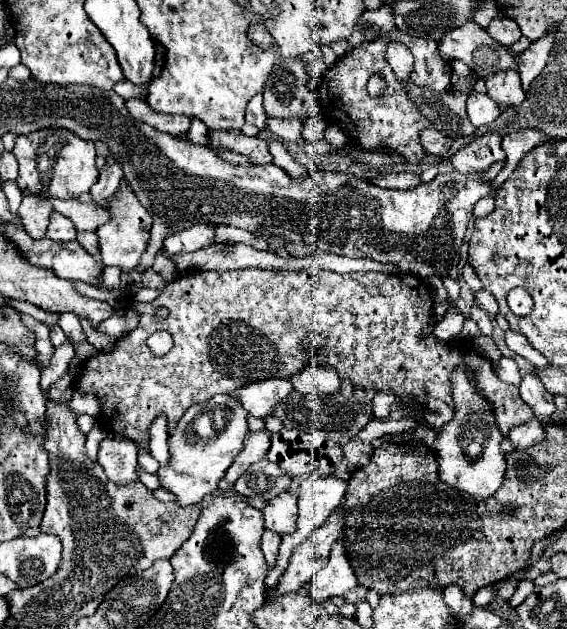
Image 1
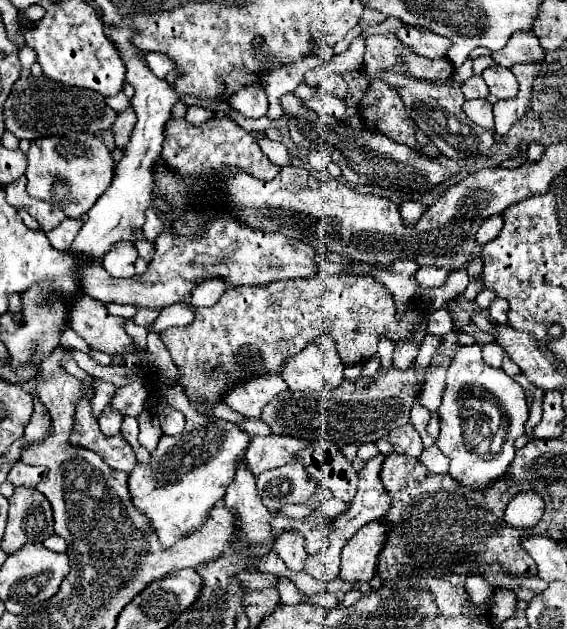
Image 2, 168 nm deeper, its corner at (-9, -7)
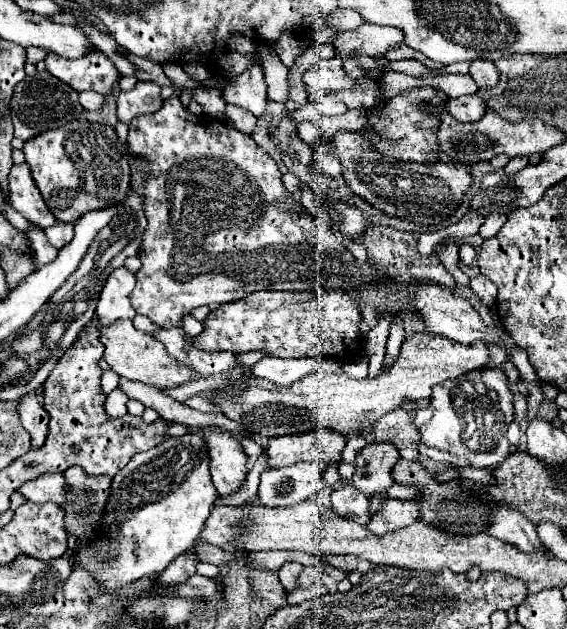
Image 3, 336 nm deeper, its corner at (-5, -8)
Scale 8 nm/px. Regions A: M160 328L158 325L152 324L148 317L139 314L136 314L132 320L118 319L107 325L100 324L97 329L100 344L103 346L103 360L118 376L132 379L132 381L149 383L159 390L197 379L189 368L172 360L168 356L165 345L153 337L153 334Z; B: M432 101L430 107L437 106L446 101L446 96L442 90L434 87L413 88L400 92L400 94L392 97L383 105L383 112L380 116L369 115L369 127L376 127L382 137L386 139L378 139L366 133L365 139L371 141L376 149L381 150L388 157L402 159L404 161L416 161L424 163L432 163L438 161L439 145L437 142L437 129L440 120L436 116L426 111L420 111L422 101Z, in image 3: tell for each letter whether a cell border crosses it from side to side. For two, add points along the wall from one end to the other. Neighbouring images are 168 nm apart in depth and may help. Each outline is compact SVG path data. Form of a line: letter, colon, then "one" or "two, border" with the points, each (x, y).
A: two, border (132, 320), (131, 322), (135, 328), (144, 330), (152, 336)
B: one

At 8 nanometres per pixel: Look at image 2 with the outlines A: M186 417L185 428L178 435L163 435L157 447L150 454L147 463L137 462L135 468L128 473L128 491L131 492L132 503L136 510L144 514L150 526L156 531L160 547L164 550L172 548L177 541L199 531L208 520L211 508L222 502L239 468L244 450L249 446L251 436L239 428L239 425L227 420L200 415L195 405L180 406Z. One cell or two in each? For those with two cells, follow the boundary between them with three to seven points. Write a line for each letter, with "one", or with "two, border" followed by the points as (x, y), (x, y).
A: one

